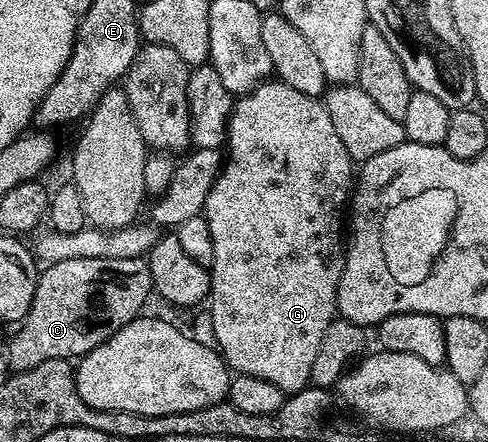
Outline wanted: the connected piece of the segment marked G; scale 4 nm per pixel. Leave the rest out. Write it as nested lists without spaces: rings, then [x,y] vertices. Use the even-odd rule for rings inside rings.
[[[268,78],[263,83],[253,89],[252,92],[242,93],[232,103],[231,116],[227,120],[227,136],[225,139],[225,163],[220,171],[218,178],[213,182],[213,186],[209,190],[201,215],[207,219],[209,226],[209,234],[213,234],[213,258],[209,265],[211,274],[211,295],[209,297],[209,305],[211,304],[211,332],[215,335],[214,343],[217,345],[218,351],[227,362],[227,367],[232,373],[241,376],[252,376],[253,378],[265,378],[265,382],[273,382],[273,386],[281,386],[281,390],[288,394],[294,394],[301,391],[302,388],[311,384],[311,375],[313,374],[313,362],[317,359],[317,350],[321,350],[321,338],[325,338],[325,330],[329,330],[332,320],[337,316],[337,286],[341,282],[341,274],[343,273],[343,258],[345,255],[345,220],[339,217],[339,211],[344,211],[345,205],[348,203],[349,197],[353,192],[353,172],[351,176],[351,167],[353,161],[351,156],[345,150],[345,146],[341,143],[341,138],[337,138],[337,130],[333,130],[333,121],[330,120],[327,108],[323,104],[322,99],[310,96],[309,94],[301,94],[301,90],[293,90],[293,86],[284,84],[278,78]]]

